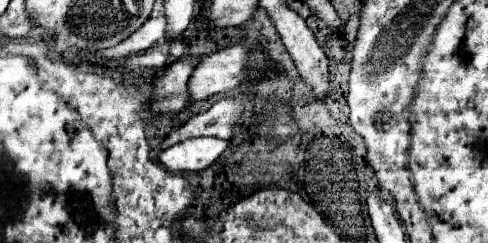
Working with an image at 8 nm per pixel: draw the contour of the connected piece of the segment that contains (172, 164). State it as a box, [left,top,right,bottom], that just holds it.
[158,137,228,171]

